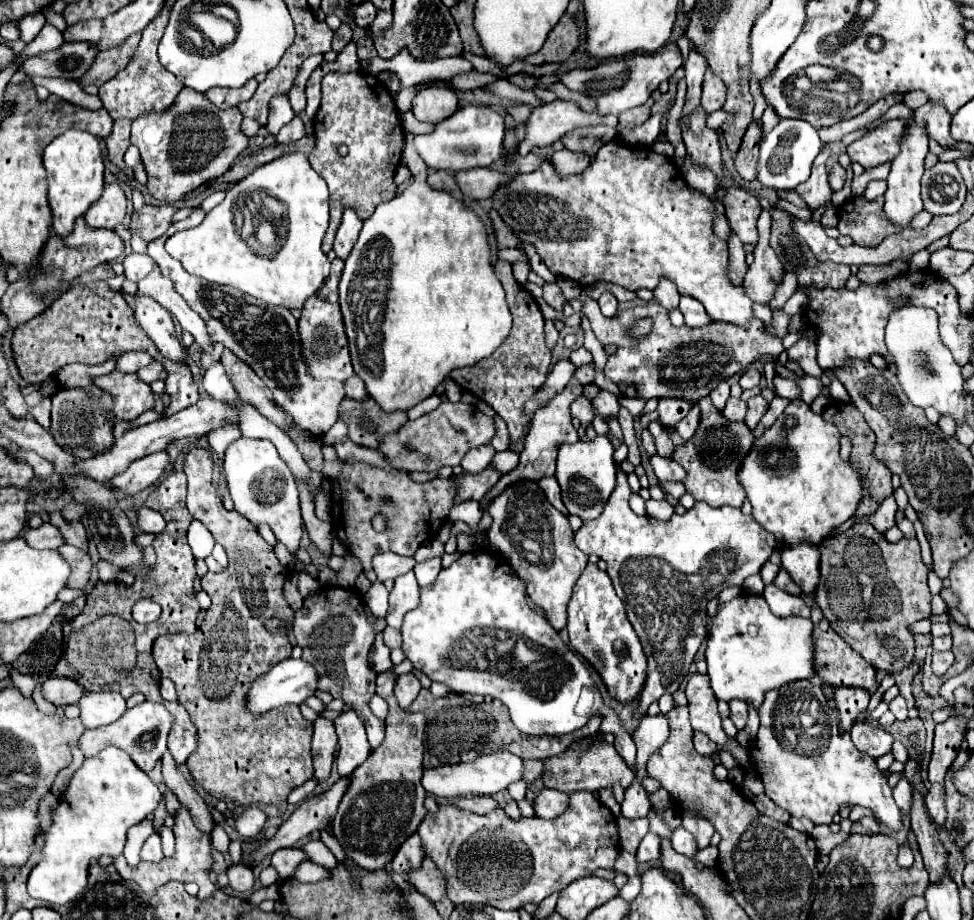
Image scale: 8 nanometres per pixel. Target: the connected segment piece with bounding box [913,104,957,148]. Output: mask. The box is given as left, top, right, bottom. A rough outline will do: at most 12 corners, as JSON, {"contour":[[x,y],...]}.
{"contour":[[925,104],[913,112],[929,138],[943,148],[957,142],[951,136],[951,116],[945,108]]}

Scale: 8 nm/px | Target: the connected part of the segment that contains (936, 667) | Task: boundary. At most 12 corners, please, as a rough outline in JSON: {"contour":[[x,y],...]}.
{"contour":[[933,652],[933,672],[945,674],[953,652]]}

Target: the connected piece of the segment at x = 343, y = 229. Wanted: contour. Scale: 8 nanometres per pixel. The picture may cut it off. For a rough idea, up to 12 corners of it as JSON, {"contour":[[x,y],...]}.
{"contour":[[353,208],[343,212],[333,250],[345,260],[357,242],[363,220]]}

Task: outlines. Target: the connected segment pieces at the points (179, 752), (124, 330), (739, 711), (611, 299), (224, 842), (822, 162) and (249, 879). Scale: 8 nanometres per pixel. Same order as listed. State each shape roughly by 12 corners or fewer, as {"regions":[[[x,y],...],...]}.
{"regions":[[[167,702],[175,716],[167,746],[183,764],[199,744],[197,728],[181,704]],[[75,284],[19,324],[25,382],[71,362],[143,350],[167,368],[171,416],[199,400],[189,366],[161,356],[125,298]],[[731,700],[731,720],[737,730],[747,724],[749,708],[743,700]],[[611,292],[601,294],[603,316],[617,314],[617,300]],[[221,824],[211,832],[213,848],[227,852],[229,836]],[[825,144],[813,164],[809,180],[795,188],[809,210],[831,198]],[[243,864],[227,870],[229,888],[245,892],[253,888],[253,870]]]}

